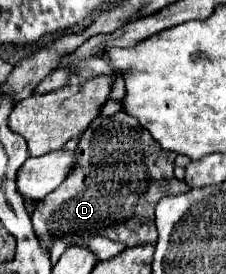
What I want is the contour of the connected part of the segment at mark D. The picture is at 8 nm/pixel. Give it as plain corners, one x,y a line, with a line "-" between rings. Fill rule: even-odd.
118,111
110,117
96,117
78,143
78,163
76,171
64,179
64,183
40,199
32,213
32,225
36,237
44,245
52,245
56,237
68,237
74,241
84,235
104,235
112,241
120,241
126,247
154,243
156,241
156,225
154,225
154,207
164,195
180,195
188,191
186,183
176,181
174,177
174,153
160,149
160,145
144,131
132,117

